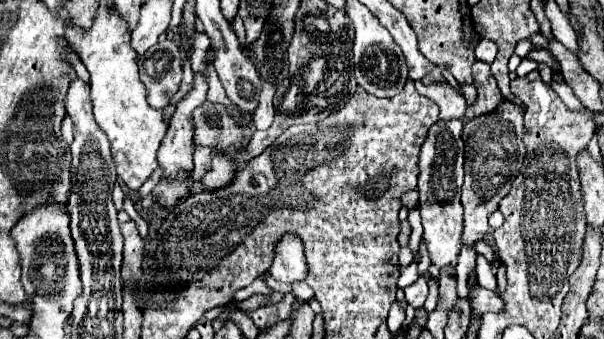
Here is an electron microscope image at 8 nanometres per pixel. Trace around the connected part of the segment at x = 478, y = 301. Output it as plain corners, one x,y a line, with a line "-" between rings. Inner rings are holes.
478,285
478,289
470,289
468,301
472,305
472,313
478,313
478,315
484,315
488,311
496,313
496,311
504,309
504,301
500,299
500,295
496,291
488,291
480,285

